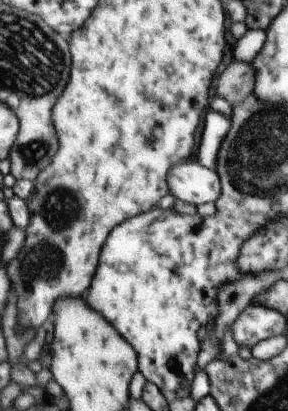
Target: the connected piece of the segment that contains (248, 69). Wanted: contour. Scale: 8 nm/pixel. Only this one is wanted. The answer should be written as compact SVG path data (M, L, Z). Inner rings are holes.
M233 60L220 76L217 76L214 94L224 98L231 106L237 105L252 94L253 86L254 69L251 63Z

